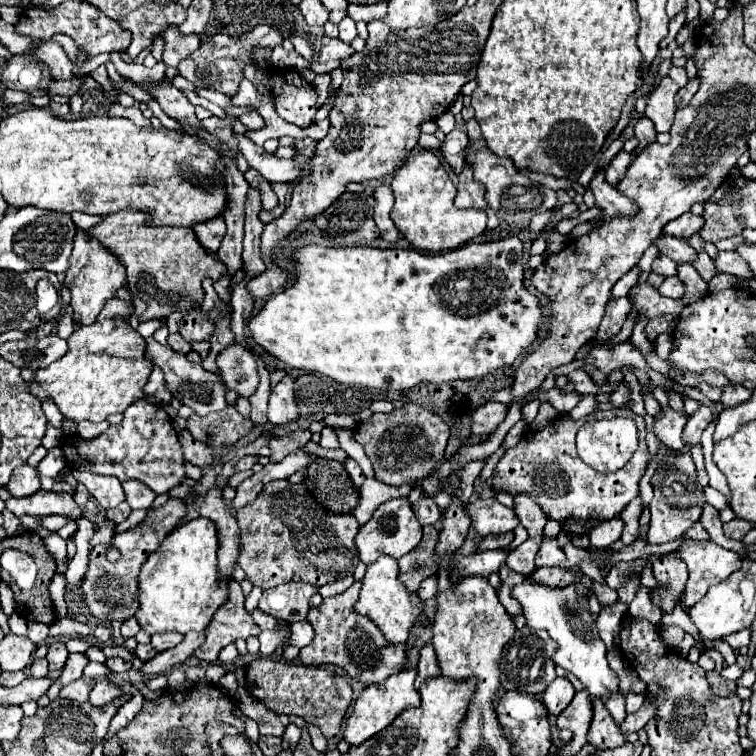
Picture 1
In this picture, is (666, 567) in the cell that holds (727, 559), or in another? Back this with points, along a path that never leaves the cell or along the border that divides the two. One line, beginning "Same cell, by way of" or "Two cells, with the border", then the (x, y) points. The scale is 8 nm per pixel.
Two cells, with the border (668, 555), (674, 556), (678, 559), (682, 559), (682, 561), (687, 565), (688, 568), (688, 580), (682, 602)

